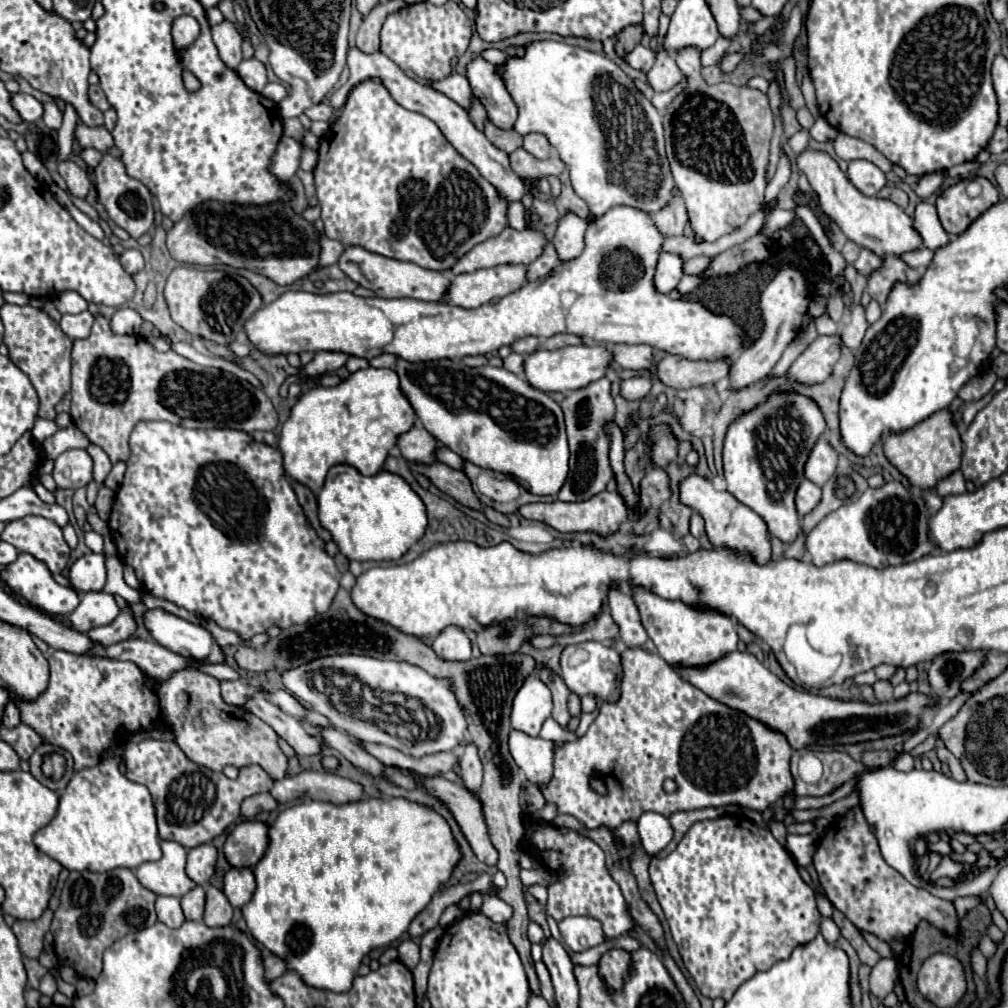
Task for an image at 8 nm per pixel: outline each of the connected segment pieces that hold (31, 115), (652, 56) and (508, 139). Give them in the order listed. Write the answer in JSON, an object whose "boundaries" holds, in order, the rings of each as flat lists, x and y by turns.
{"boundaries":[[[14,94,12,104,26,122,40,122,44,116,44,106,30,94]],[[638,44,632,52,628,52,628,56,624,56,624,62,636,70,648,72,654,66,656,60,656,52,654,50,642,50,642,46]],[[490,120,484,122,484,134,486,138,500,150,504,152,514,152,517,148,520,148,523,143,523,137,516,132,516,130,502,130,502,128,496,128]]]}

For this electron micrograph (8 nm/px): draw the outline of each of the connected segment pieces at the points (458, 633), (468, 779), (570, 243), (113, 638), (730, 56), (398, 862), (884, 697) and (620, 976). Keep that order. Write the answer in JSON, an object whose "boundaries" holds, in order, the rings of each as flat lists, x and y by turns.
{"boundaries":[[[446,626,432,644,434,652,444,660,470,660,472,642,466,632,458,626]],[[472,742,464,746,464,754,460,756,460,768,462,768,460,776,462,776,464,786,472,792,478,792,482,786,482,764,480,764,476,746]],[[566,212,564,216,560,216,556,234,552,238,552,244,554,244,560,260,566,262,566,260,580,256,580,252,584,250,586,226,588,226,588,222,582,220,580,216,576,216,574,212]],[[126,606,112,624,106,624,106,626,100,626,100,628,92,628,92,632,88,632,88,636,94,642,106,644,106,646,122,642,122,640,128,640,134,634,136,634,136,620,134,620,134,614,132,614,130,606]],[[728,52,728,54,724,54,722,60,720,60,720,72,722,72,722,74,730,74,730,72,734,72,734,70,738,68,738,64,744,62,744,60,746,60,746,56,744,56,742,52]],[[364,798,348,804,332,804,332,802,322,802,322,800,308,800,302,804,296,804,276,818,276,822,268,830,270,836,270,846,264,854,264,858,254,866,254,876,256,876,256,892,248,904,242,906,242,914,246,918,250,934,268,950,272,950,276,956,284,958,288,968,296,970,308,986,322,988,322,990,332,990,332,992,348,992,352,986,352,978,358,972,360,960,374,948,388,946,394,940,398,940,410,926,410,922,420,914,432,900,432,896,450,880,454,868,462,860,460,844,454,840,454,834,446,822,444,816,440,816,434,808,426,804,412,802,408,798]],[[880,680,880,682,876,682,872,688,874,688,874,694,876,694,876,700,878,700,878,702,888,702,888,700,892,700,892,686,890,686,890,682]],[[610,948,598,960,598,974,604,980,606,992,618,992,628,980,628,968,632,968,632,954,624,948]]]}

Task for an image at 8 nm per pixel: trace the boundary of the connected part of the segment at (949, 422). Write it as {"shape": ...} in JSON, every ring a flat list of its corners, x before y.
{"shape":[[948,408,934,412,932,416,928,416,928,420,916,424,916,428,908,428,908,432,900,432,900,436,882,436,882,442,884,442,886,458,910,480,912,486,934,488,934,484,940,478,960,468,962,436,954,420,954,414]]}

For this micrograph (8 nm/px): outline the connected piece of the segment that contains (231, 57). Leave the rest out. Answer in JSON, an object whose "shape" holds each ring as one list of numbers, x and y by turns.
{"shape":[[224,18,224,22,212,26,212,38,220,52,220,58,226,62,228,68,236,70,238,64,242,62,242,50,240,50,242,38,236,24]]}

